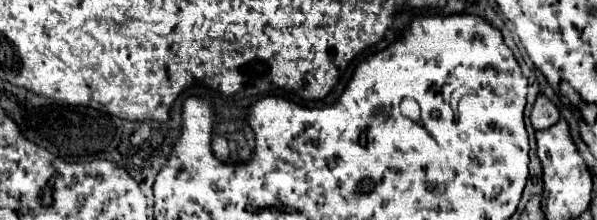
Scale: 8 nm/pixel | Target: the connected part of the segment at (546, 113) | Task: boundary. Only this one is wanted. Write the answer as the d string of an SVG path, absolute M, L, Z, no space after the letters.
M538 95L530 119L532 119L534 129L546 129L560 119L560 111L558 111L556 103L550 101L546 95Z

